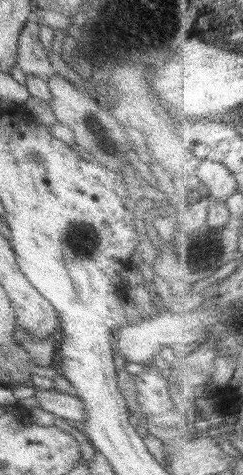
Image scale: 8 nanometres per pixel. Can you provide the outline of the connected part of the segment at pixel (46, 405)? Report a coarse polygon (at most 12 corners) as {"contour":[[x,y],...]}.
{"contour":[[34,390],[42,411],[81,428],[84,408],[76,396]]}

